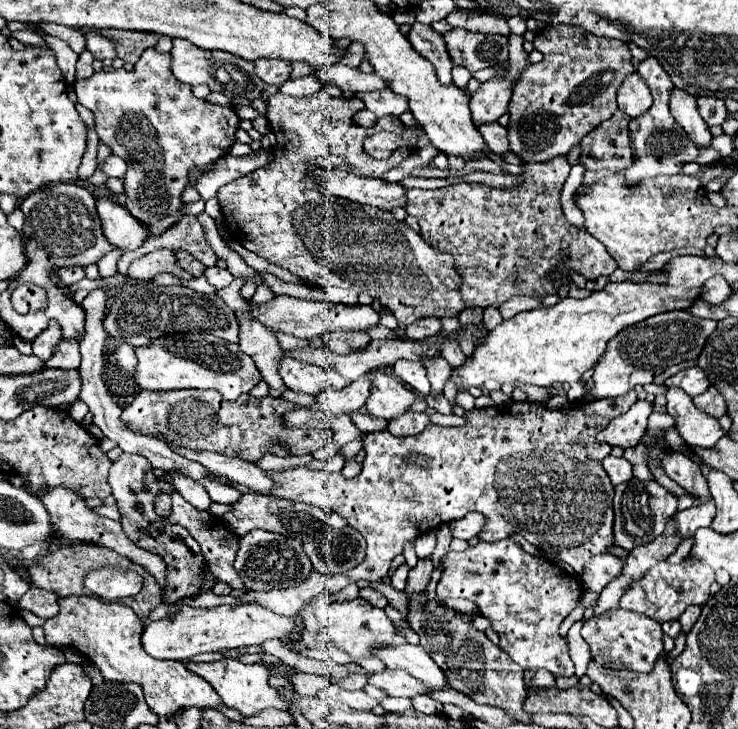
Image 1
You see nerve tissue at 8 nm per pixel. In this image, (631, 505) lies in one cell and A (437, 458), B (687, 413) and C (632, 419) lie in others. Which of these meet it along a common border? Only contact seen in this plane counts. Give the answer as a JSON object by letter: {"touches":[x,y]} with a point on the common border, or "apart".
{"A":{"touches":[613,515]},"B":"apart","C":"apart"}

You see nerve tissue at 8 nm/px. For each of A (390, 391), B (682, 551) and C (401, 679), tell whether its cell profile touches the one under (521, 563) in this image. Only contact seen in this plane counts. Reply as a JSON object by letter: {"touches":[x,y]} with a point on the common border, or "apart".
{"A":"apart","B":"apart","C":"apart"}

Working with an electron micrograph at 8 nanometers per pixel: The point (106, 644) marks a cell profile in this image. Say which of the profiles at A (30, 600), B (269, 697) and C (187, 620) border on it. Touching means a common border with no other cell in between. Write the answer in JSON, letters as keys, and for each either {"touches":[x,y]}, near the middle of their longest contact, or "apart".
{"A":{"touches":[41,616]},"B":{"touches":[204,680]},"C":{"touches":[154,656]}}

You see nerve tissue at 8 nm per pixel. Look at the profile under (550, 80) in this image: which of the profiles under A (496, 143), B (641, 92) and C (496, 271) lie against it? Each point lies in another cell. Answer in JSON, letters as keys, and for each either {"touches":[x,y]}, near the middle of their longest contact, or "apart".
{"A":{"touches":[507,139]},"B":{"touches":[619,86]},"C":{"touches":[554,157]}}

